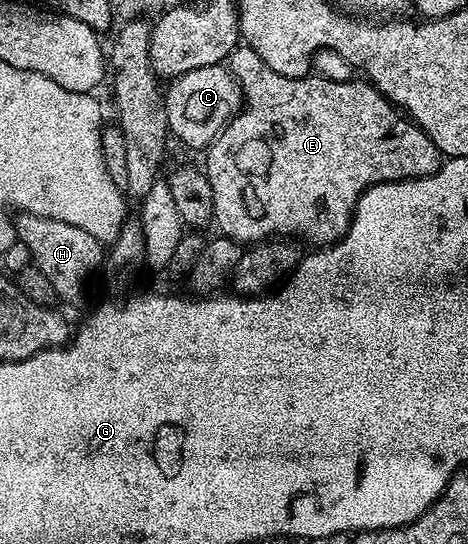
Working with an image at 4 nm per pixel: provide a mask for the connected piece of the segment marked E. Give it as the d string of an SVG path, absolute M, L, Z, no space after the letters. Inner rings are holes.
M238 46L228 58L227 67L237 80L237 85L241 87L243 97L243 107L224 128L220 134L209 145L204 153L205 164L203 171L211 182L211 190L215 194L215 228L220 235L231 238L237 244L248 246L257 244L260 240L272 240L274 238L302 238L306 236L313 246L328 246L336 244L345 231L349 229L349 223L353 221L353 212L357 209L359 198L367 189L376 184L391 184L394 182L416 182L422 176L430 176L441 169L443 157L441 151L427 138L425 131L418 124L413 123L408 116L399 114L398 109L394 108L368 79L361 80L328 80L325 76L310 74L303 78L287 78L283 74L275 74L255 50L248 46Z

